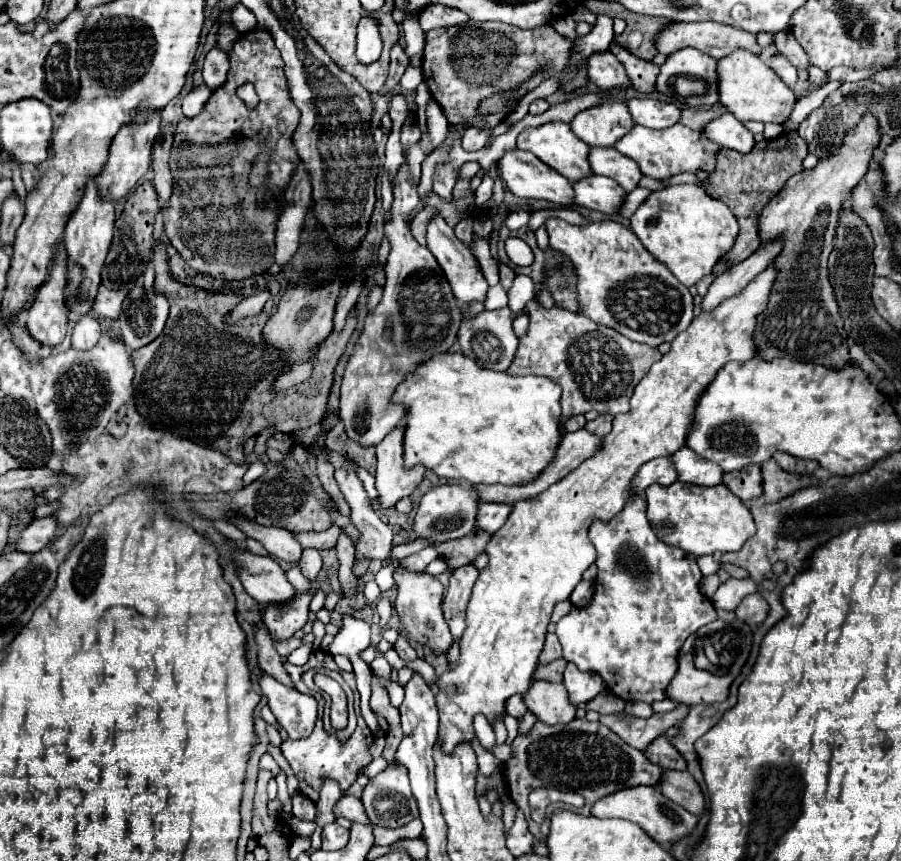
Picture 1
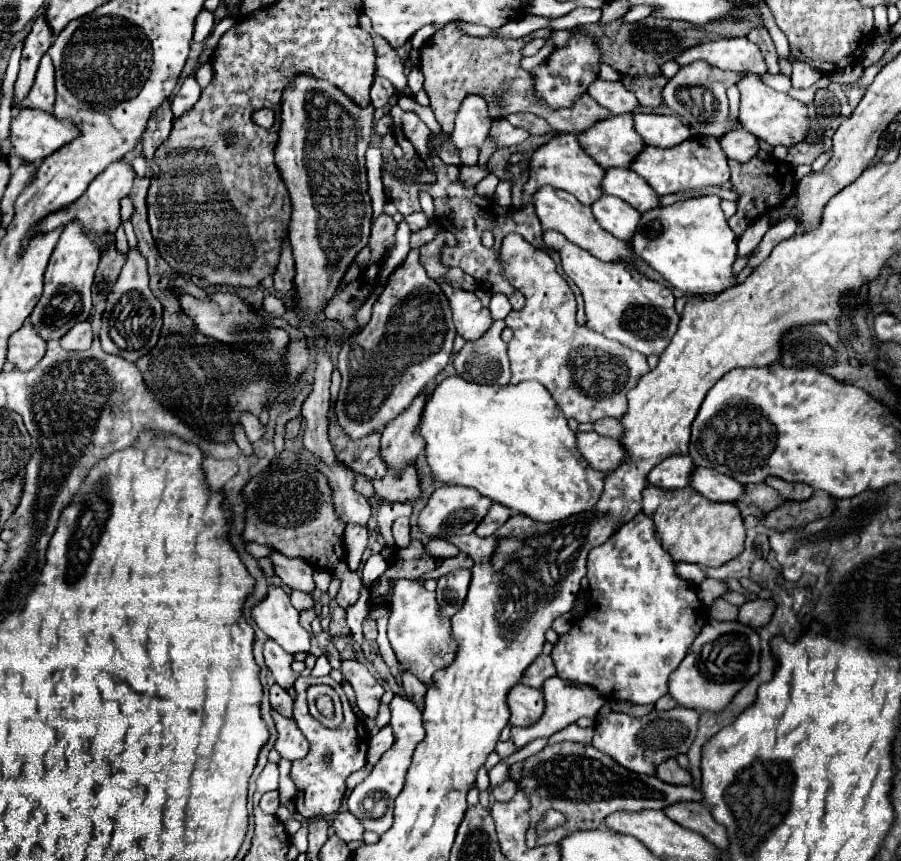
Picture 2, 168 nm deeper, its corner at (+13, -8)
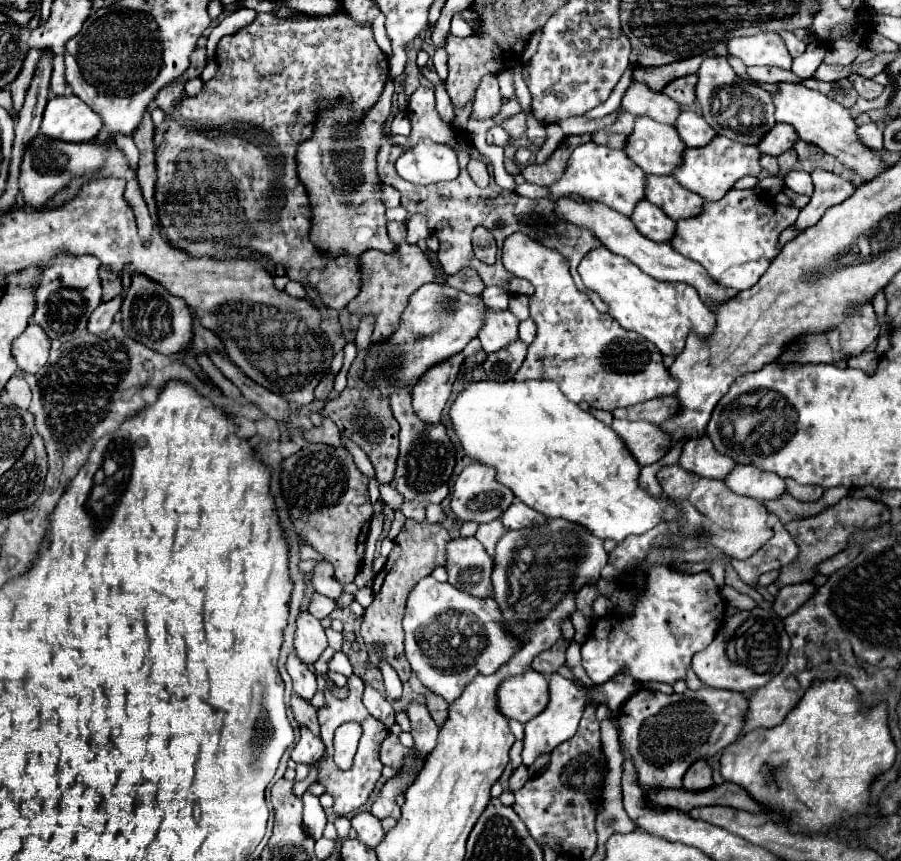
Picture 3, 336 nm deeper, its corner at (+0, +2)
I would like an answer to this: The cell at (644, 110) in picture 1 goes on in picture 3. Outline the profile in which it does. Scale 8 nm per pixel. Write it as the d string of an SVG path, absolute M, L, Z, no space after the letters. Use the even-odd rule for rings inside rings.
M679 111L675 129L687 147L703 147L705 143L709 143L709 139L713 139L715 133L713 127L693 111Z

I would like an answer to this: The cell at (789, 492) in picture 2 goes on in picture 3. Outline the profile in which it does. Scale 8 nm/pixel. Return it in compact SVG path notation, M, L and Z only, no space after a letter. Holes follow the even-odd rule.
M785 479L785 485L787 485L787 491L799 501L817 501L823 495L823 487L817 487L817 485L801 485L793 479Z

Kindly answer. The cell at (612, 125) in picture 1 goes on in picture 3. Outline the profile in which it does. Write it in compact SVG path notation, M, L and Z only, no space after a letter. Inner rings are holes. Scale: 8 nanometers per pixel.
M643 115L635 119L635 129L627 137L625 153L645 173L671 175L681 159L681 147L685 147L671 125L661 125Z

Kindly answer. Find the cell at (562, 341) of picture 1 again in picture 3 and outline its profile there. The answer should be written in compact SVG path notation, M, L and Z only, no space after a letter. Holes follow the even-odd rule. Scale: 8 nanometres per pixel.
M513 233L503 243L501 259L507 271L527 279L535 287L535 293L529 297L529 307L531 307L531 319L537 325L537 335L533 343L529 345L523 365L515 373L517 381L553 379L561 385L561 391L573 403L585 401L591 407L603 409L603 411L613 411L617 407L631 407L635 403L645 403L653 397L675 393L677 381L665 369L663 355L657 351L657 347L641 339L641 335L623 329L611 315L599 313L589 301L589 297L575 287L573 277L569 273L569 261L559 251L541 245L539 241L531 239L525 233Z

